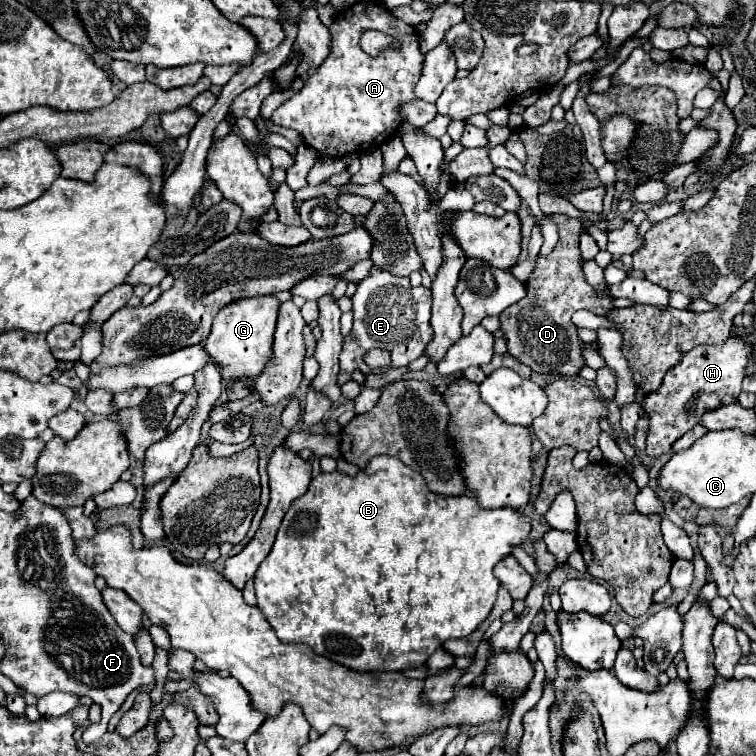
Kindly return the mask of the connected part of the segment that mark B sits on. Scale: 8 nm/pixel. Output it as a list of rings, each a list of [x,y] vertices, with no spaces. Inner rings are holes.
[[[380,455],[375,457],[363,471],[359,471],[357,477],[347,477],[337,471],[317,475],[311,481],[307,493],[291,503],[277,531],[277,539],[271,547],[271,553],[265,557],[265,561],[259,565],[255,573],[257,607],[261,609],[265,619],[269,619],[269,623],[277,631],[277,637],[283,643],[309,645],[317,655],[325,655],[331,661],[343,663],[345,667],[351,667],[355,671],[381,671],[381,669],[403,671],[411,667],[421,667],[447,639],[467,637],[471,631],[475,631],[475,627],[479,627],[479,623],[483,623],[483,619],[487,619],[487,615],[495,605],[499,589],[497,579],[493,577],[493,567],[499,559],[511,553],[513,545],[521,545],[527,539],[529,529],[531,529],[529,519],[511,511],[509,507],[483,509],[475,503],[475,499],[467,495],[459,497],[435,495],[427,489],[425,479],[417,471],[411,471],[395,457]]]

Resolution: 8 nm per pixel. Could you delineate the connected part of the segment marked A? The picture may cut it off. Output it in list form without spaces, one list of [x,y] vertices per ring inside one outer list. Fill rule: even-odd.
[[[361,1],[347,9],[343,9],[333,25],[331,25],[331,53],[329,57],[317,67],[317,71],[305,81],[303,89],[297,91],[289,101],[285,101],[281,107],[275,109],[271,115],[271,121],[281,127],[291,127],[299,131],[299,135],[305,139],[309,147],[319,151],[319,155],[325,157],[345,157],[347,153],[359,153],[373,145],[385,143],[397,129],[399,129],[399,113],[397,107],[401,101],[415,99],[413,85],[415,79],[421,75],[423,67],[423,53],[419,51],[419,37],[413,31],[413,27],[403,27],[383,5]],[[363,29],[377,29],[383,33],[389,33],[401,41],[401,49],[389,49],[381,53],[379,57],[371,59],[363,49],[359,47],[359,35]]]

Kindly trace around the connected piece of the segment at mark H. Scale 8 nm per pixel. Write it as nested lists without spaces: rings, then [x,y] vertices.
[[[729,337],[719,345],[699,345],[683,355],[675,367],[671,367],[657,391],[645,395],[641,407],[649,417],[647,431],[647,455],[659,457],[671,451],[671,445],[691,427],[695,427],[705,411],[719,409],[737,403],[741,393],[741,381],[749,363],[751,347],[743,339]]]

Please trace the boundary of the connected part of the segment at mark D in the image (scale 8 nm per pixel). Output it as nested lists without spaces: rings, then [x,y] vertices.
[[[557,213],[545,217],[557,223],[559,241],[547,257],[537,257],[535,269],[525,281],[527,295],[499,315],[501,331],[507,341],[507,353],[529,365],[533,371],[553,375],[577,375],[579,369],[585,365],[585,359],[581,357],[583,341],[577,335],[577,327],[573,325],[571,317],[579,309],[589,309],[593,313],[607,315],[607,311],[613,309],[611,295],[607,291],[601,295],[595,293],[583,277],[583,261],[579,255],[579,219],[571,219],[567,215]]]

